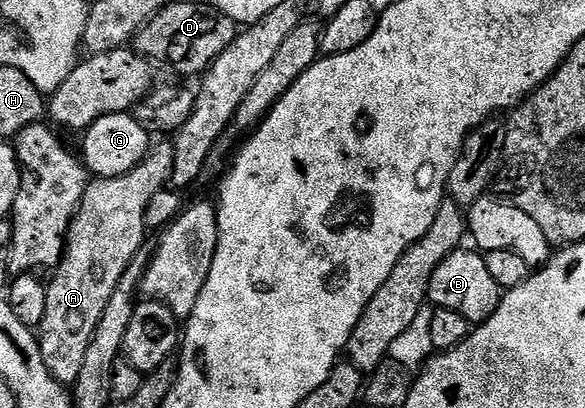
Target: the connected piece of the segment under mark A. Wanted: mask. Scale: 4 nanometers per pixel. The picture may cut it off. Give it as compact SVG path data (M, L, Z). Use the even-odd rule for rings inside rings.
M153 142L148 148L148 155L130 173L119 175L118 177L110 177L109 179L93 178L89 182L88 188L84 190L84 196L78 205L76 216L72 218L72 224L68 230L68 238L64 244L64 256L60 258L60 264L51 272L52 280L49 278L46 283L48 289L46 293L46 313L48 315L42 317L38 328L38 338L40 348L42 349L42 361L46 361L46 369L50 369L50 373L60 383L71 385L78 381L78 373L82 370L82 364L86 357L86 348L90 346L90 337L94 337L94 329L98 329L98 321L102 321L102 313L106 313L106 305L110 305L110 297L114 297L114 293L118 289L118 281L122 281L122 273L126 273L126 265L130 265L130 261L136 256L138 249L145 246L146 239L144 239L144 234L146 234L146 228L144 226L144 218L146 217L146 209L150 205L150 197L154 197L154 193L165 190L169 186L172 178L173 165L174 149L172 148L171 142Z

